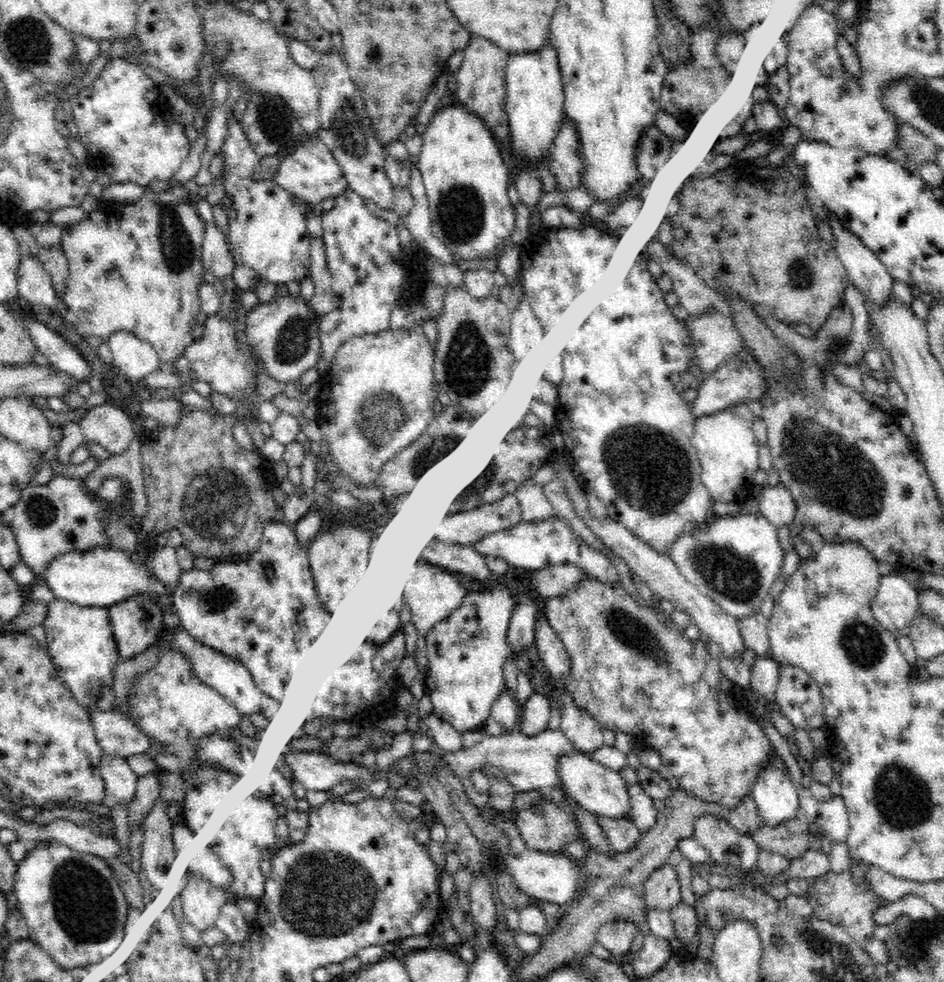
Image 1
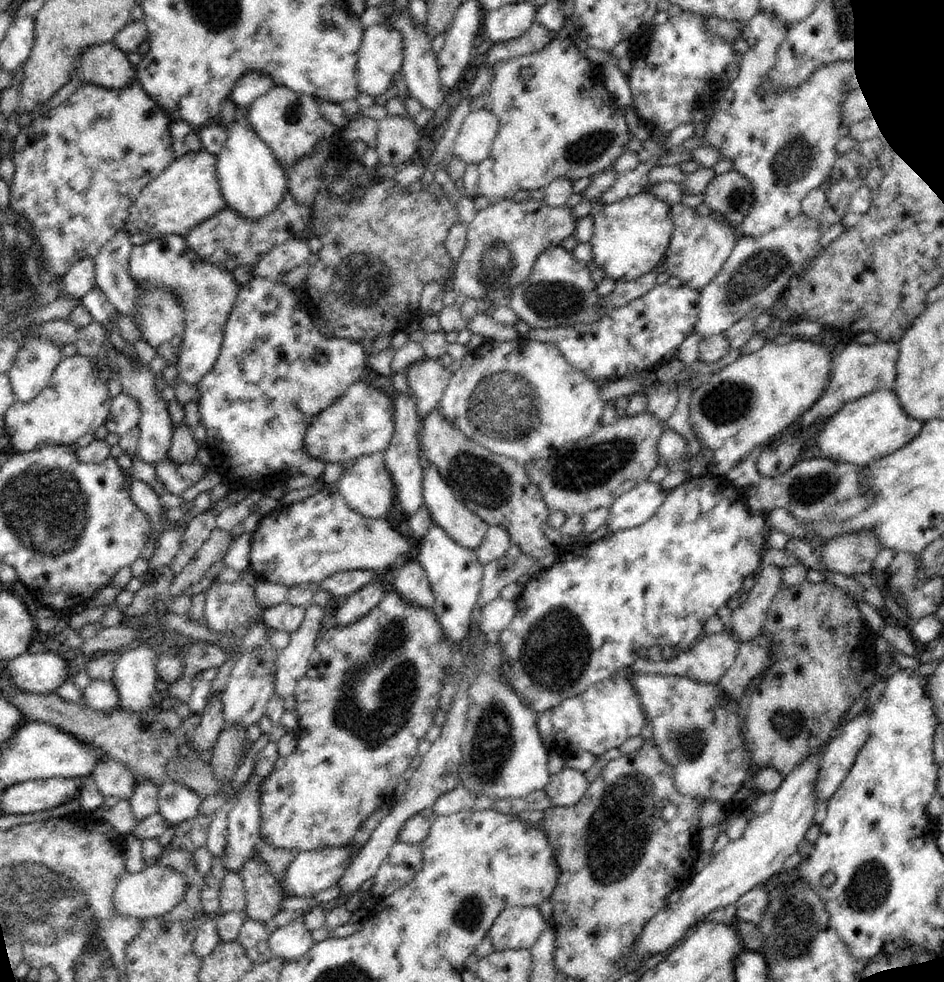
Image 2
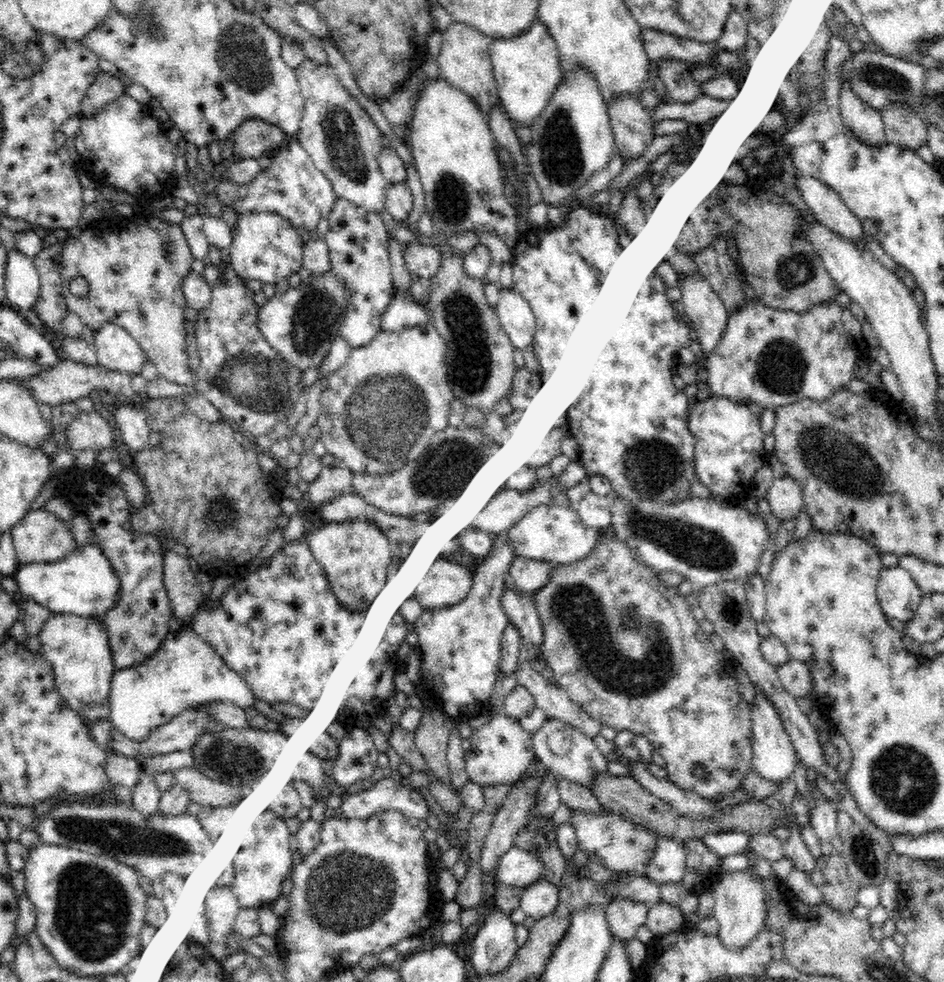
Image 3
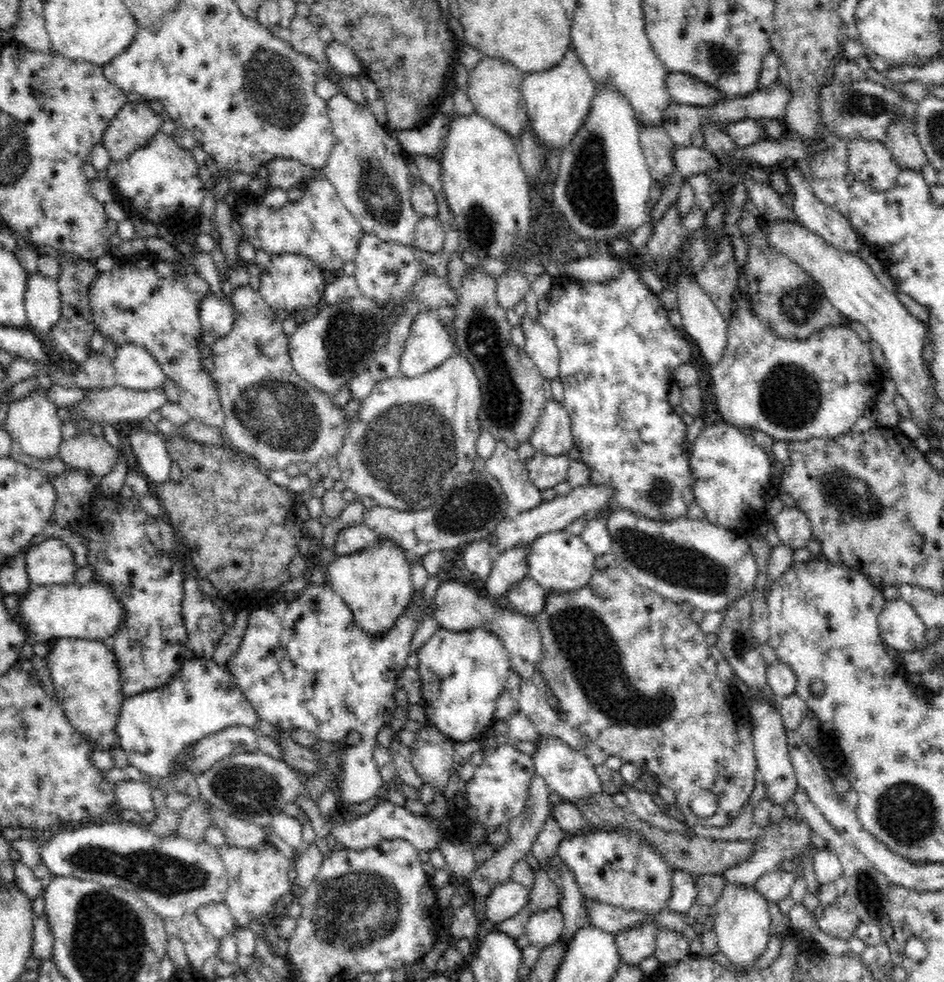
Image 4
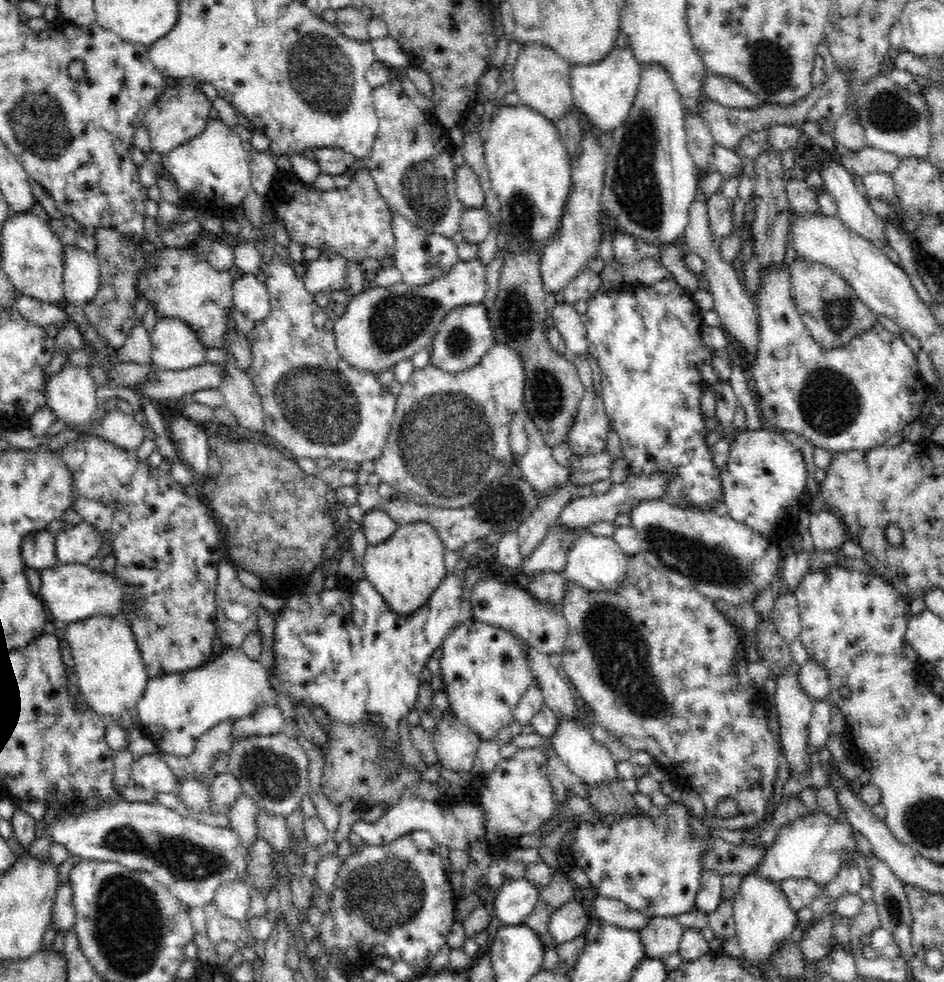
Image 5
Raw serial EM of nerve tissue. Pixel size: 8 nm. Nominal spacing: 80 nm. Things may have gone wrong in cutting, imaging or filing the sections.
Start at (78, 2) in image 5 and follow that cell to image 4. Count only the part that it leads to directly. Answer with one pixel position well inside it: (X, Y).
(32, 31)

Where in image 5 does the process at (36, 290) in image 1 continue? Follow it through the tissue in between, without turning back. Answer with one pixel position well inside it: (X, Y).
(81, 271)

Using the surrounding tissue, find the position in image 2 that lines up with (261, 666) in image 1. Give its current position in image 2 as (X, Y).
(225, 384)

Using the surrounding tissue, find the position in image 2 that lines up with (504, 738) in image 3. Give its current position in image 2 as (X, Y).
(248, 608)

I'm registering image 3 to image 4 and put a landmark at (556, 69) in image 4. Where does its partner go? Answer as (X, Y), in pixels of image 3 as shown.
(523, 28)

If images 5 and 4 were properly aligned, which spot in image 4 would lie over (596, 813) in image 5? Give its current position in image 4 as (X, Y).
(571, 814)

